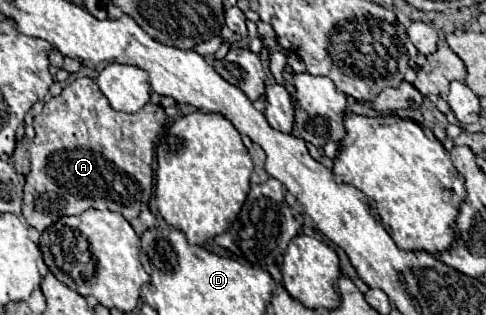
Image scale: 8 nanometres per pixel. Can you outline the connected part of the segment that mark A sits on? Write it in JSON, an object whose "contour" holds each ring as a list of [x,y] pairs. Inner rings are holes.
{"contour":[[[93,79],[69,83],[33,119],[37,135],[29,147],[31,173],[23,189],[25,221],[45,231],[57,219],[81,215],[87,209],[117,211],[127,221],[137,217],[153,195],[155,137],[165,123],[161,105],[147,103],[133,115],[119,113],[109,107]]]}

